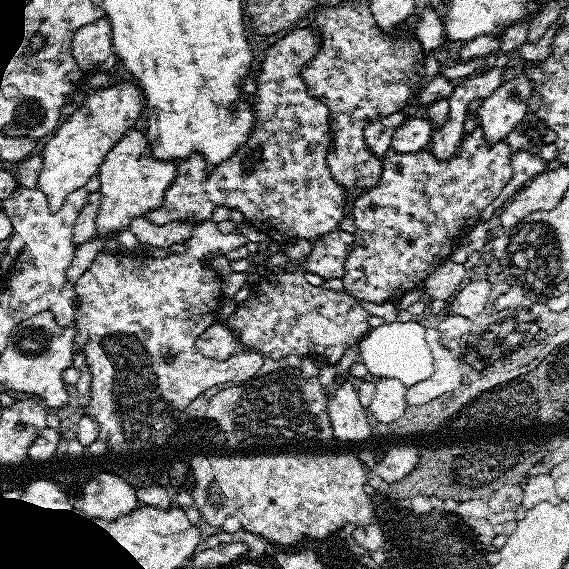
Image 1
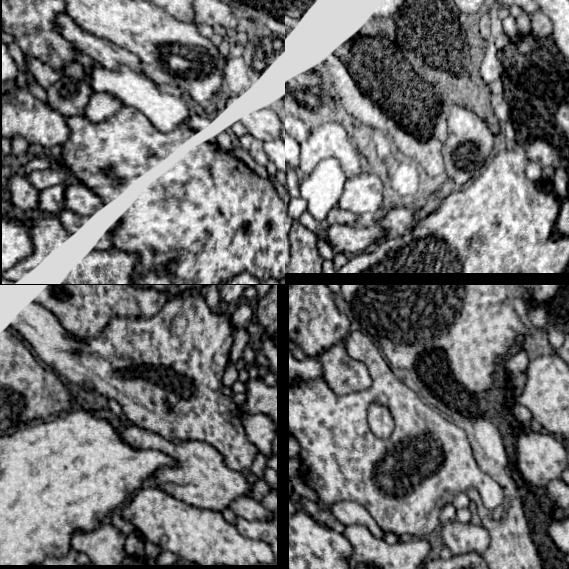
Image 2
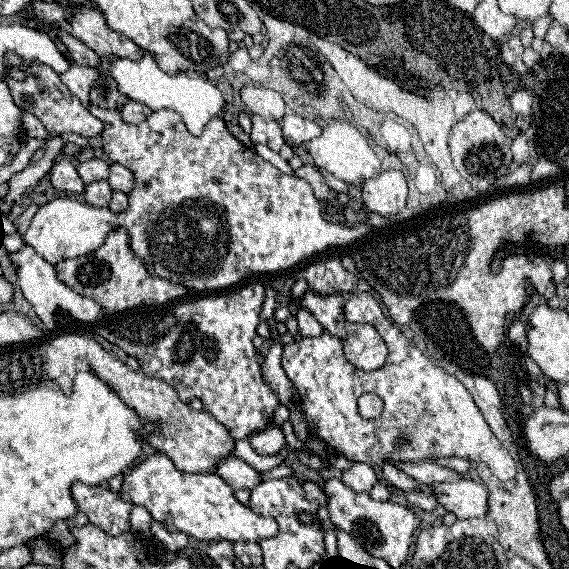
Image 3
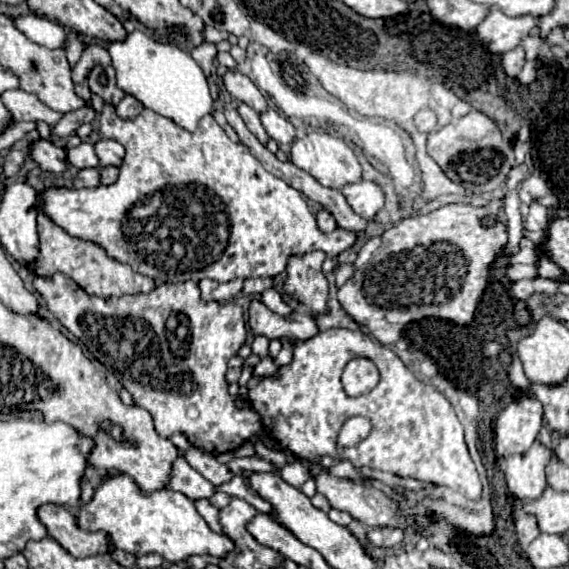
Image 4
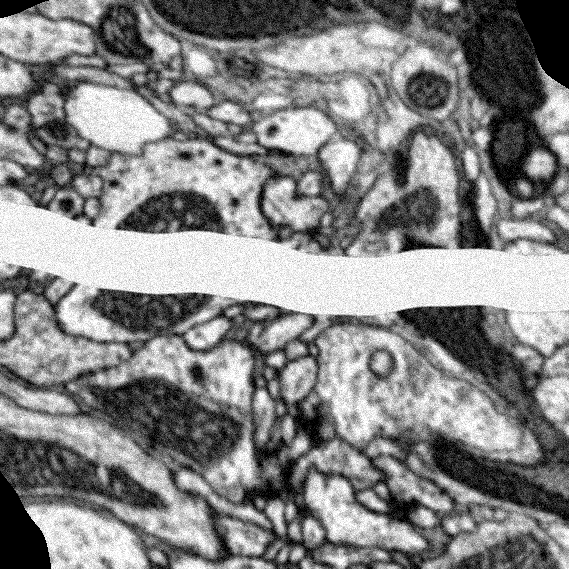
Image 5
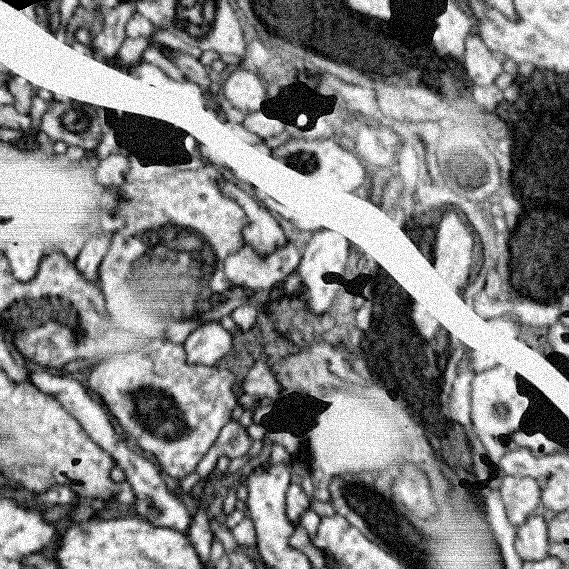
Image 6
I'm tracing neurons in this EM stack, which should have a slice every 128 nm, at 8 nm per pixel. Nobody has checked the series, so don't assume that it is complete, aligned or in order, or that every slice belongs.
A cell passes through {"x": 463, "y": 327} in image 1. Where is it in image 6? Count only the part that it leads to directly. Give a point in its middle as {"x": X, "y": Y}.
{"x": 265, "y": 125}

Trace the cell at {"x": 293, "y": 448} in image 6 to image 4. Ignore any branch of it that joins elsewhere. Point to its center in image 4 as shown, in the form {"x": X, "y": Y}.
{"x": 267, "y": 368}

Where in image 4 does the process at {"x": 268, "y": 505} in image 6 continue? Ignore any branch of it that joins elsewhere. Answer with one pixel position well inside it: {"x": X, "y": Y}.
{"x": 342, "y": 550}

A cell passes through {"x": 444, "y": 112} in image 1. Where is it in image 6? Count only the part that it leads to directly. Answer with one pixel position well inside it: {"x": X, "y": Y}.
{"x": 92, "y": 256}

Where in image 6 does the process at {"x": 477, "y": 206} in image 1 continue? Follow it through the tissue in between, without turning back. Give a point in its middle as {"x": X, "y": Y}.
{"x": 173, "y": 227}

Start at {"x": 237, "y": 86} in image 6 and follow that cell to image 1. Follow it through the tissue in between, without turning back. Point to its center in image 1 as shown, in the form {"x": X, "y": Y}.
{"x": 468, "y": 302}

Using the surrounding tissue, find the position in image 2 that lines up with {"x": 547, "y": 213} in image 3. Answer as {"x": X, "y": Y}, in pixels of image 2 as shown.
{"x": 538, "y": 238}

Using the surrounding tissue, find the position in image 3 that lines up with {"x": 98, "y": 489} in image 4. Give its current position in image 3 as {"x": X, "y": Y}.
{"x": 119, "y": 466}

